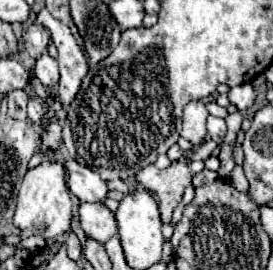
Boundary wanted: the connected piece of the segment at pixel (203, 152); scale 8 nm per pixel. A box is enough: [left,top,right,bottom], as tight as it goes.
[187,137,217,164]

